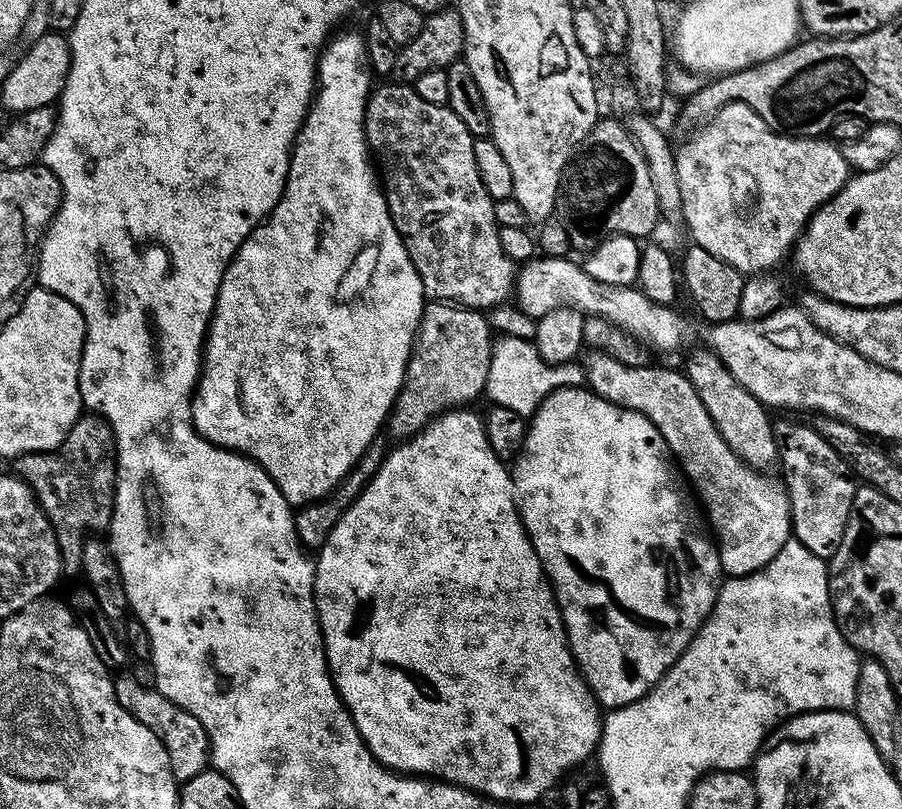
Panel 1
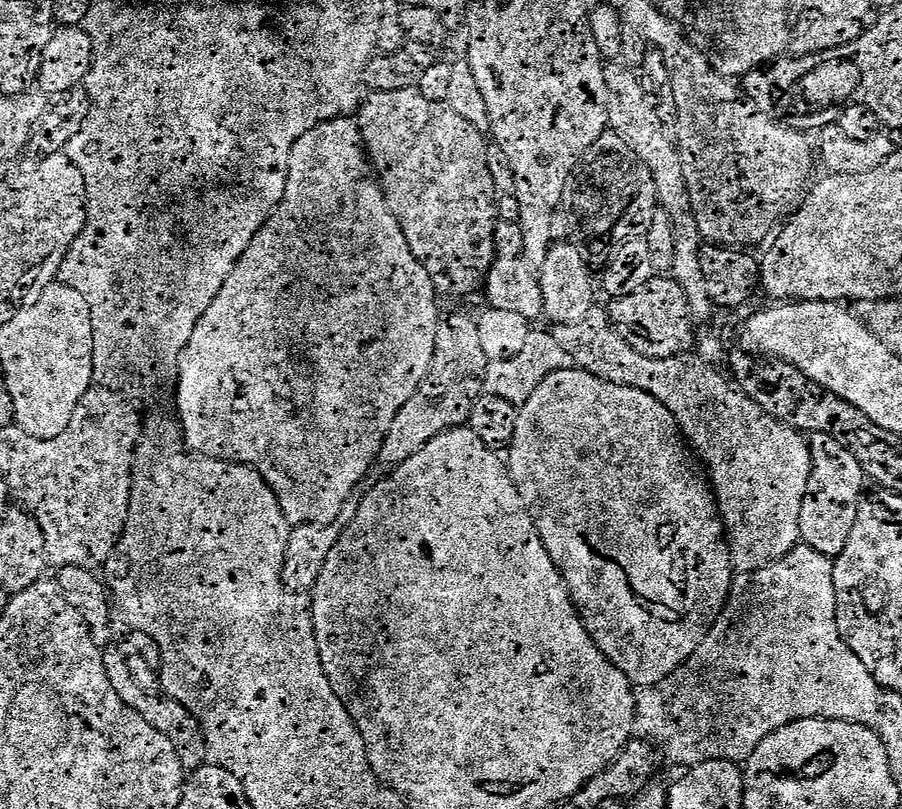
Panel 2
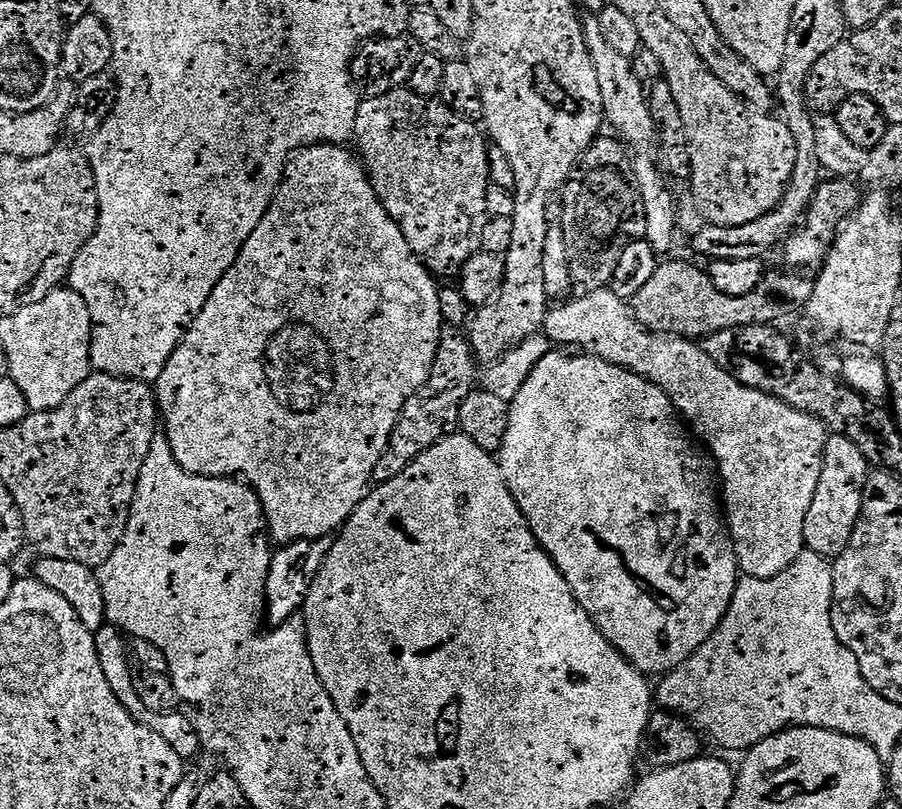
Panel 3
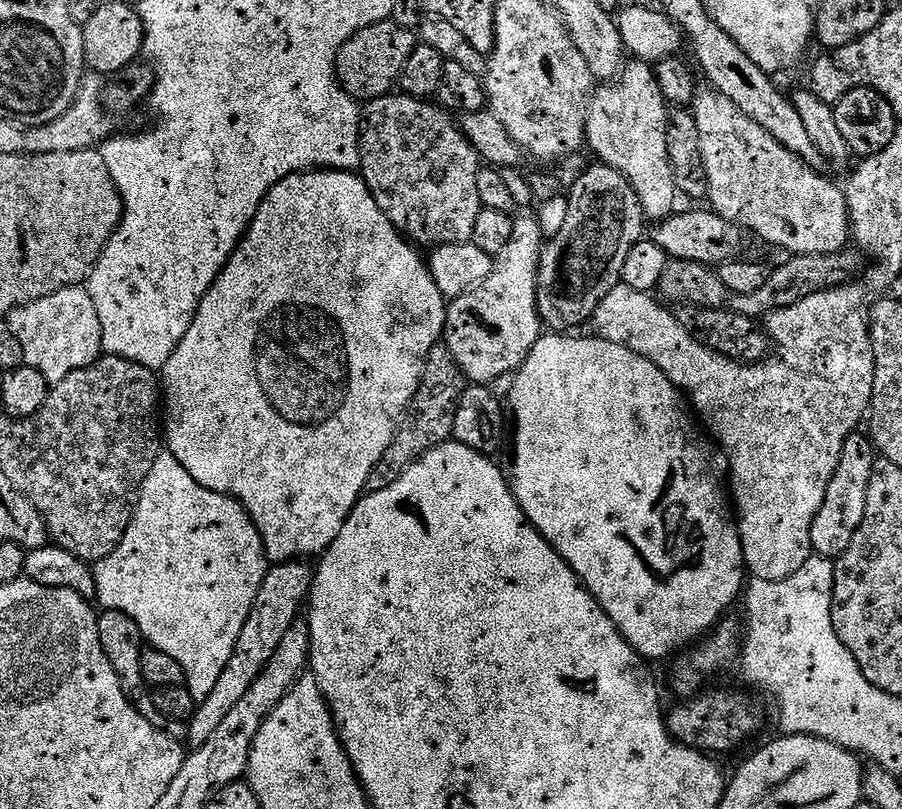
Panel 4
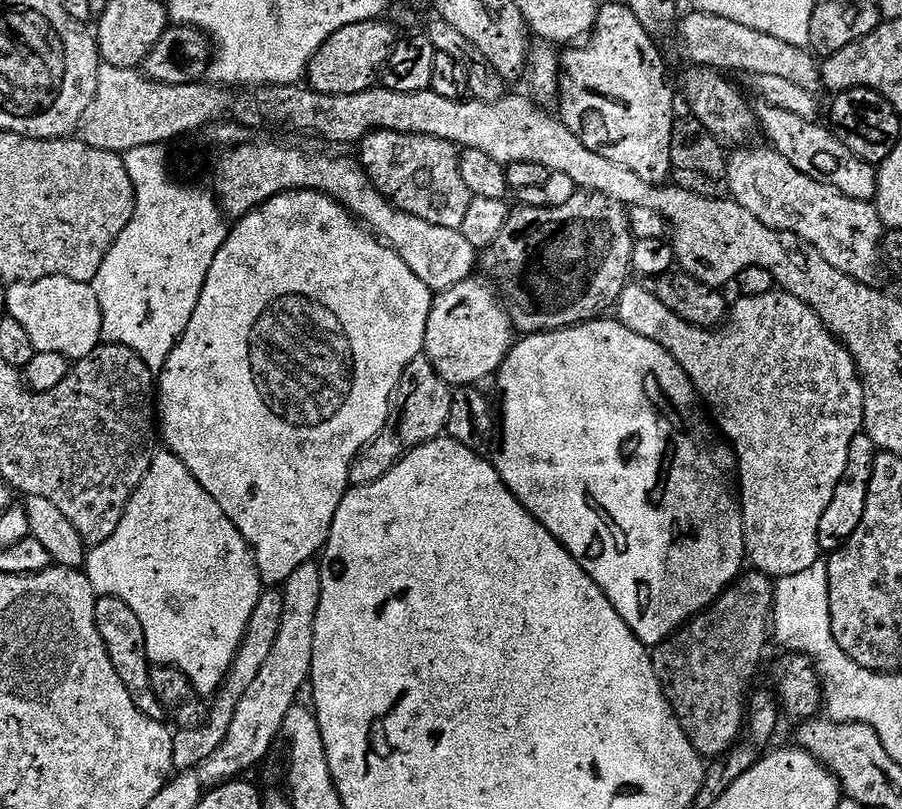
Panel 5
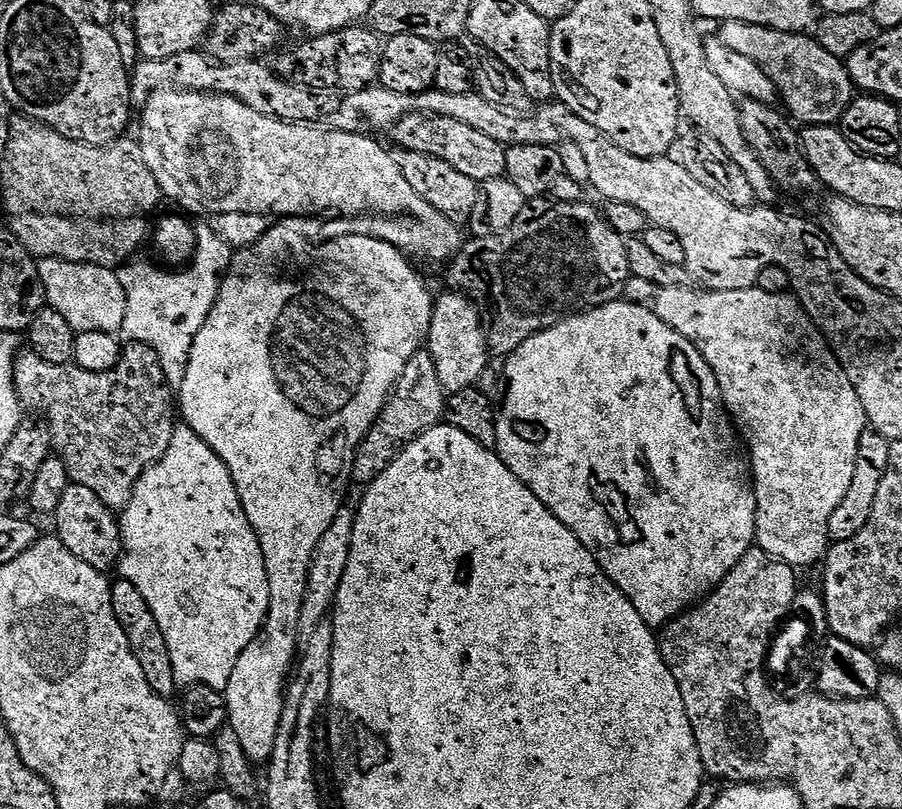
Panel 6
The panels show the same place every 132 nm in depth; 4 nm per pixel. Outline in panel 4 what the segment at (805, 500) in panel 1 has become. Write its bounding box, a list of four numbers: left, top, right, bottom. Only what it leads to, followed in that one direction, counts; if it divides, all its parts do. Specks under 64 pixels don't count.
[812,434,878,558]

